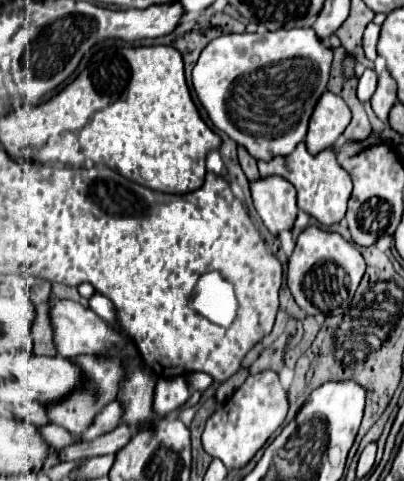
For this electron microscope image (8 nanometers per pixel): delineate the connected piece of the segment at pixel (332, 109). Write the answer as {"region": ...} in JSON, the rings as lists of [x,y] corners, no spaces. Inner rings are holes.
{"region":[[[325,92],[309,120],[309,132],[305,138],[307,150],[311,154],[319,154],[321,150],[333,148],[349,122],[351,112],[345,100],[341,100],[341,96],[333,92]]]}

